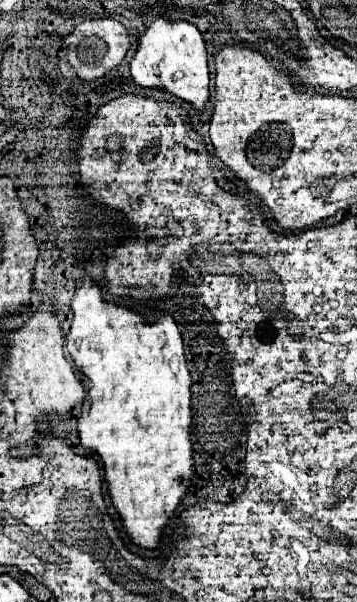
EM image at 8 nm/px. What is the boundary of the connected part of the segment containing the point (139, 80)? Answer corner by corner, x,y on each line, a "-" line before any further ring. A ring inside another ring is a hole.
156,16
148,22
146,32
140,36
136,56
132,60
132,78
142,88
156,88
194,106
196,112
204,112
210,100
208,90
208,56
206,44
198,28
190,22
172,22
164,16

